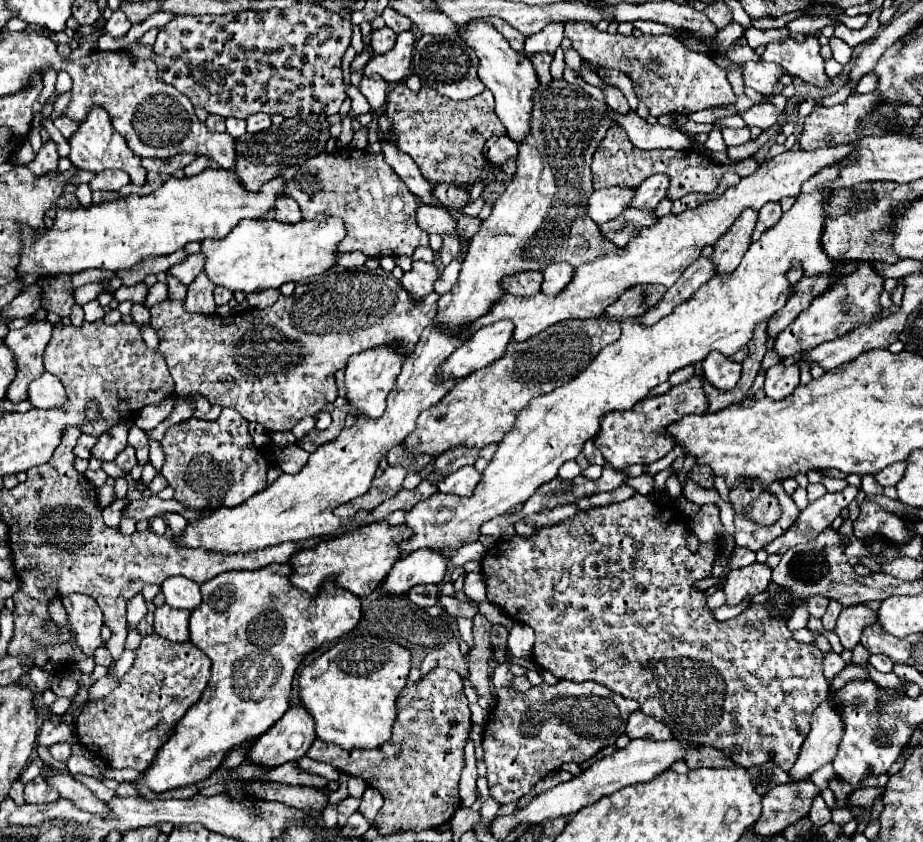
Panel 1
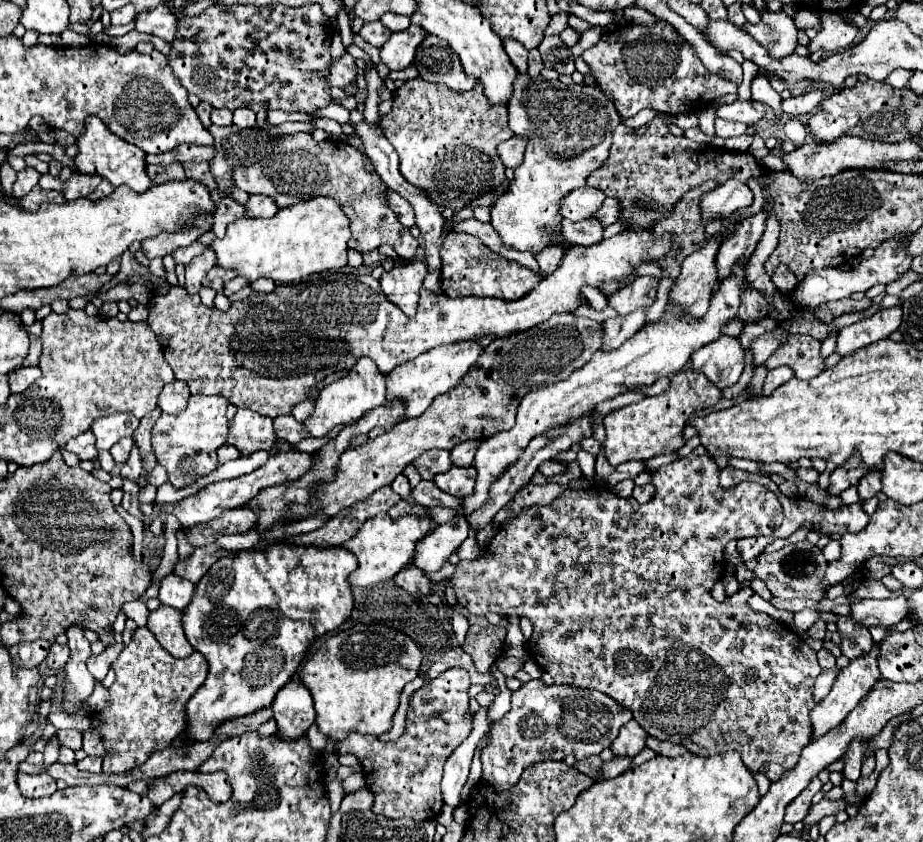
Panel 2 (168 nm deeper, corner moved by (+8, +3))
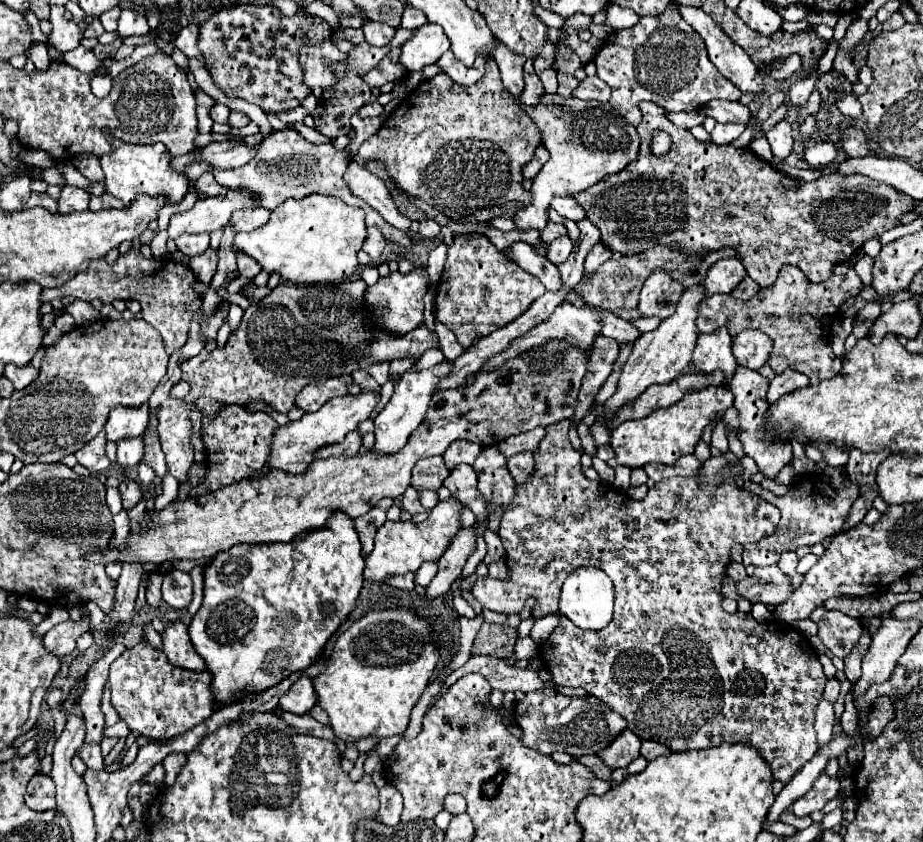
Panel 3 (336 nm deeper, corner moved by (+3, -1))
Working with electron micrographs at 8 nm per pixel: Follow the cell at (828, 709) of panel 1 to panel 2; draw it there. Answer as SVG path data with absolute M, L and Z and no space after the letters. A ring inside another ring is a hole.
M875 645L869 655L857 657L857 659L851 661L849 667L841 669L833 687L831 687L831 691L829 691L829 695L825 699L821 699L821 703L815 703L815 707L809 713L811 727L813 727L813 739L811 741L819 739L821 735L825 735L833 727L837 727L849 715L849 711L853 711L853 707L857 707L861 697L865 697L869 693L869 689L873 687L873 683L877 683L879 677L881 677L881 673L877 669L877 645Z

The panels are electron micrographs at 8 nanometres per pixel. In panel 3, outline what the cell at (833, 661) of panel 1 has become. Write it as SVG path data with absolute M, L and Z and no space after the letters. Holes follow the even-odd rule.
M820 699L818 711L816 711L816 739L818 739L818 747L824 747L826 743L830 743L832 737L832 727L834 727L834 705L826 699Z

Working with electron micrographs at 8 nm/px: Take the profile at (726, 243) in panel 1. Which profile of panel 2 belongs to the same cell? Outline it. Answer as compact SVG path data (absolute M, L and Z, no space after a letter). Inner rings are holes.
M713 235L701 251L685 257L681 275L669 293L669 301L679 303L693 317L701 317L709 309L713 289L719 285L715 255L721 245L721 235Z

